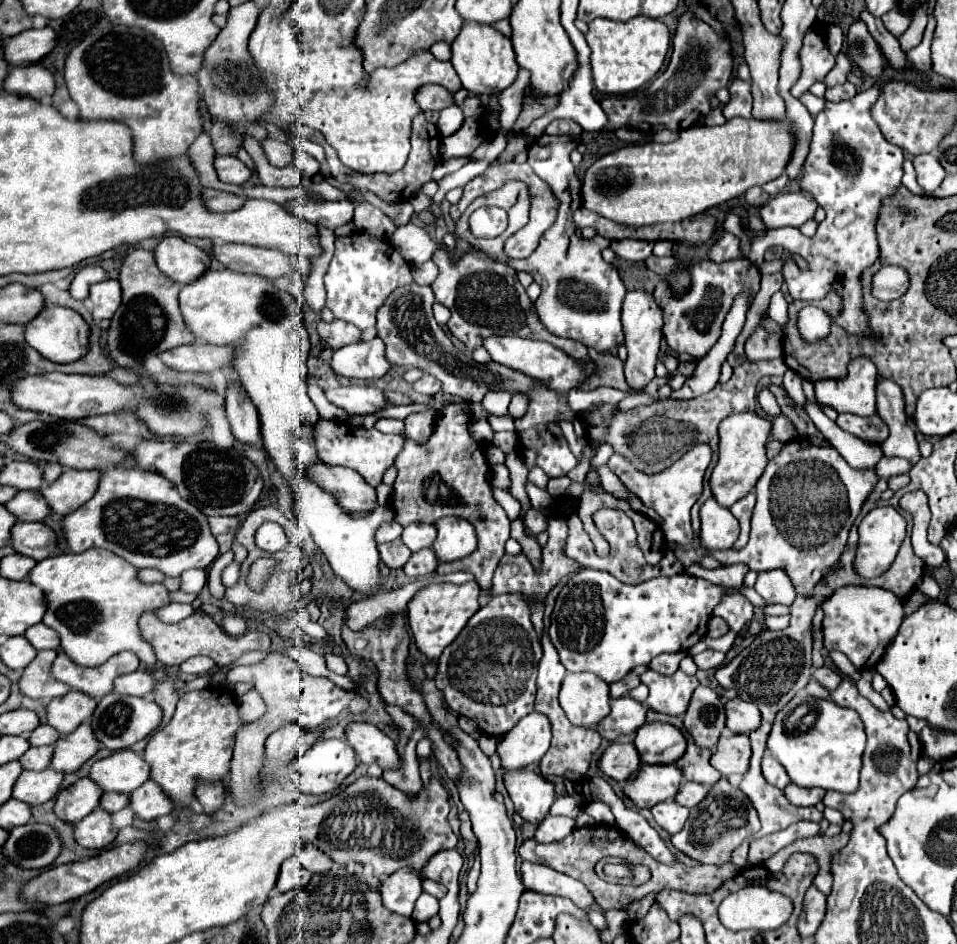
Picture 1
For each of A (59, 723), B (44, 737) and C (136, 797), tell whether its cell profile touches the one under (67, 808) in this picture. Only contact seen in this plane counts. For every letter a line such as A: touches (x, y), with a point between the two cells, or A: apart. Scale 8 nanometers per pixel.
A: apart
B: apart
C: apart

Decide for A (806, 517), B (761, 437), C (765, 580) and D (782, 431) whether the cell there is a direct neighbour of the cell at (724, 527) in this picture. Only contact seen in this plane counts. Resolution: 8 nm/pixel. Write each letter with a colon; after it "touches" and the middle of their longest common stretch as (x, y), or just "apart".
A: touches (721, 549)
B: touches (720, 502)
C: apart
D: apart

